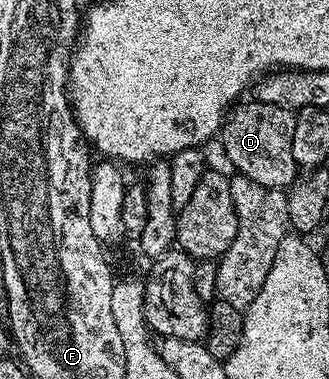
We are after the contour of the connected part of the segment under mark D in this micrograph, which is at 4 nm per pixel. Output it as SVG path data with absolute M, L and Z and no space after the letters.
M255 100L243 102L241 101L225 117L224 124L218 131L218 139L225 145L227 155L233 160L237 171L243 177L268 188L284 190L298 177L295 169L280 170L283 166L293 165L292 145L296 115L286 108L278 108L278 104L266 104Z

